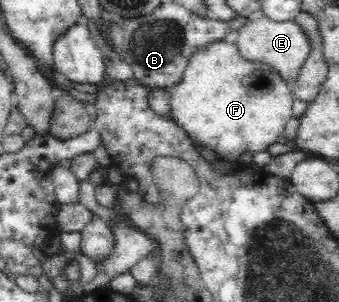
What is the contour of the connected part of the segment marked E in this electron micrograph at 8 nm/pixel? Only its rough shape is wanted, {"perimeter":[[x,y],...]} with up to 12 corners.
{"perimeter":[[294,20],[245,23],[236,45],[291,86],[311,50]]}

